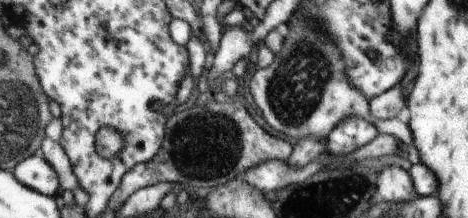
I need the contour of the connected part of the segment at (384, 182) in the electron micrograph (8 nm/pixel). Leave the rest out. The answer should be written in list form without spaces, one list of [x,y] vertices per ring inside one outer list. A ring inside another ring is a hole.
[[[397,164],[380,166],[376,188],[386,202],[410,202],[417,197],[410,173]]]

